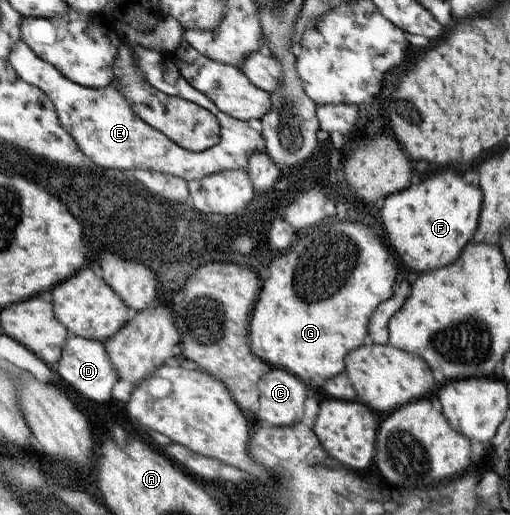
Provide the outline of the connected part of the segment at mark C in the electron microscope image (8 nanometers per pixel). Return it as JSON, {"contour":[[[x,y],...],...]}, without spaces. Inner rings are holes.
{"contour":[[[270,367],[258,378],[258,401],[252,411],[264,425],[289,426],[302,419],[307,383],[286,370]]]}

